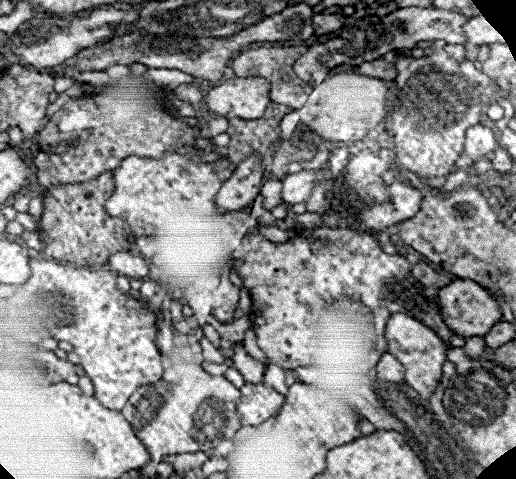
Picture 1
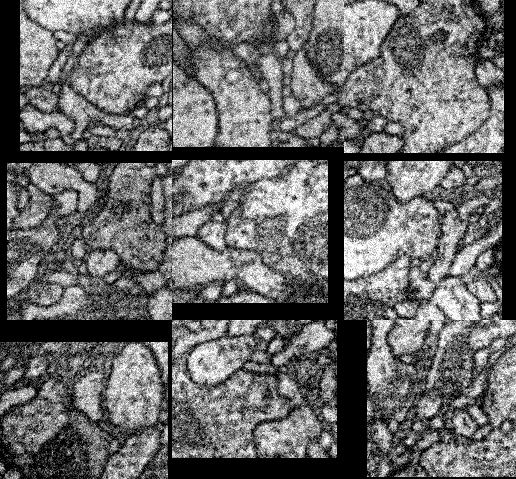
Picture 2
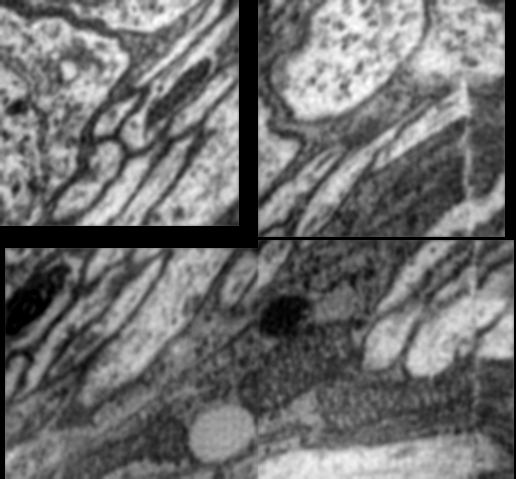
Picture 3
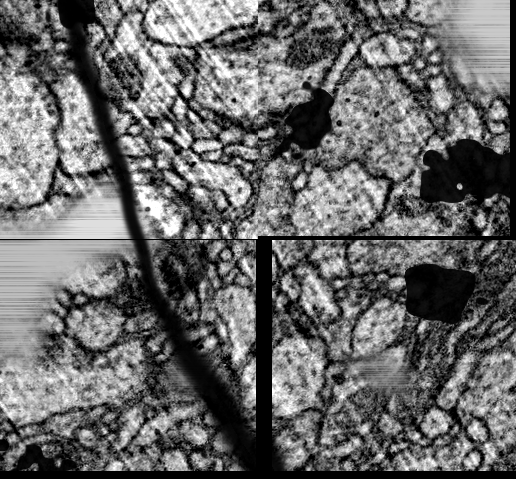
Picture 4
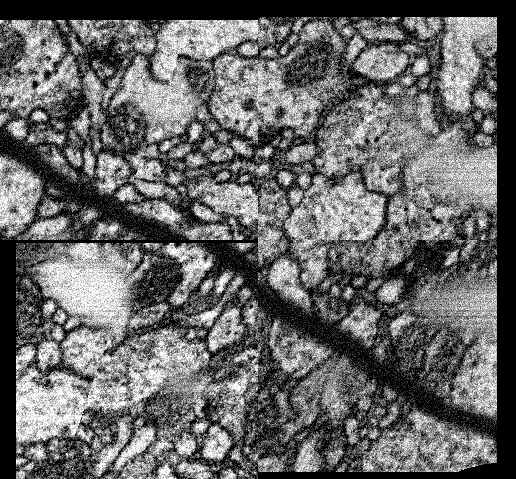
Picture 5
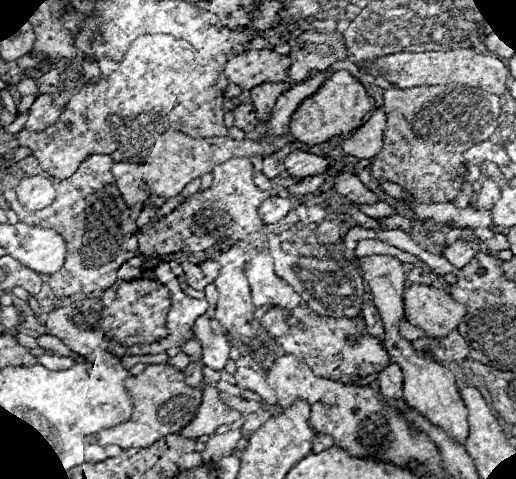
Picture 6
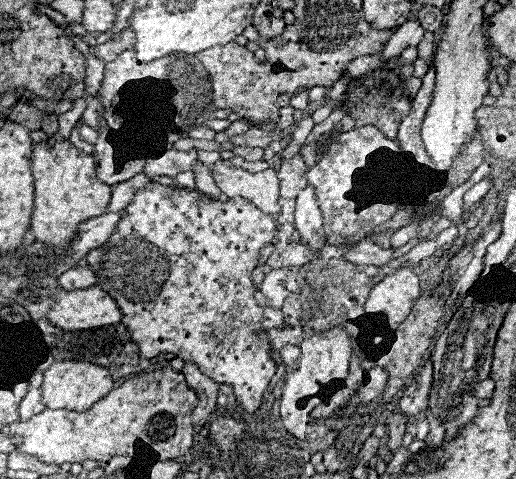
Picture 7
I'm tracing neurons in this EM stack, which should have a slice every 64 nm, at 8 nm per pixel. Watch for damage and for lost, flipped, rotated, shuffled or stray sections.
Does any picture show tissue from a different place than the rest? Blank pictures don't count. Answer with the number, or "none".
3

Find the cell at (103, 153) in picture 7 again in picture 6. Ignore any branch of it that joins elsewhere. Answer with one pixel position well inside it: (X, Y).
(212, 413)

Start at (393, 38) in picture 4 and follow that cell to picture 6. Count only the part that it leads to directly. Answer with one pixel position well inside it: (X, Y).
(42, 250)

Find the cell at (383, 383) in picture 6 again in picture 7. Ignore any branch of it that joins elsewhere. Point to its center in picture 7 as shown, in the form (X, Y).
(74, 279)

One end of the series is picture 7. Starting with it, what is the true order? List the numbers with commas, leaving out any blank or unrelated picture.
7, 1, 5, 4, 2, 6

